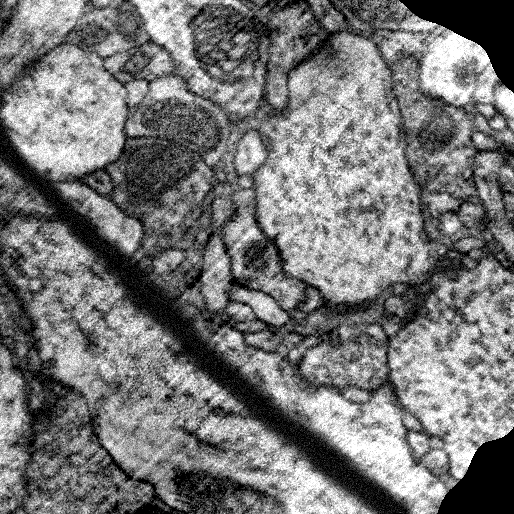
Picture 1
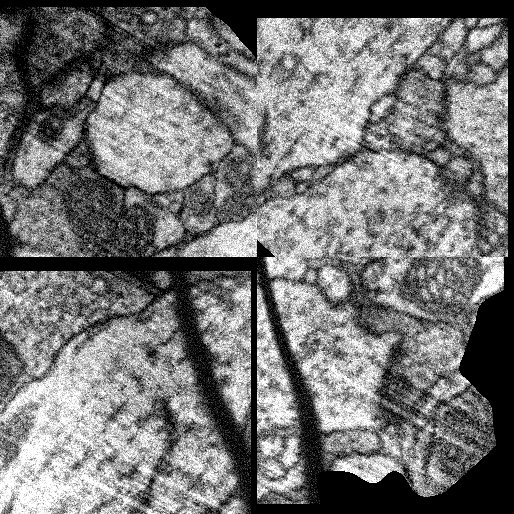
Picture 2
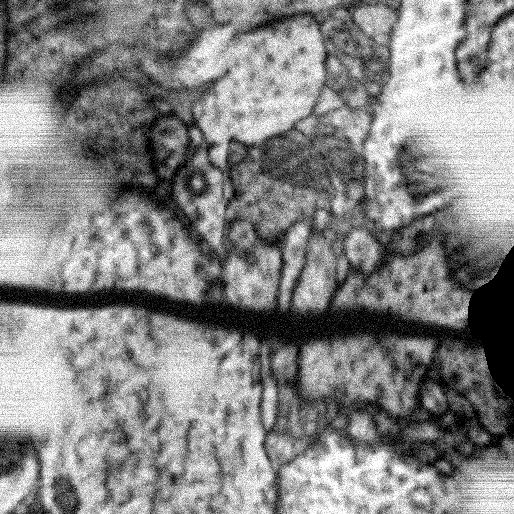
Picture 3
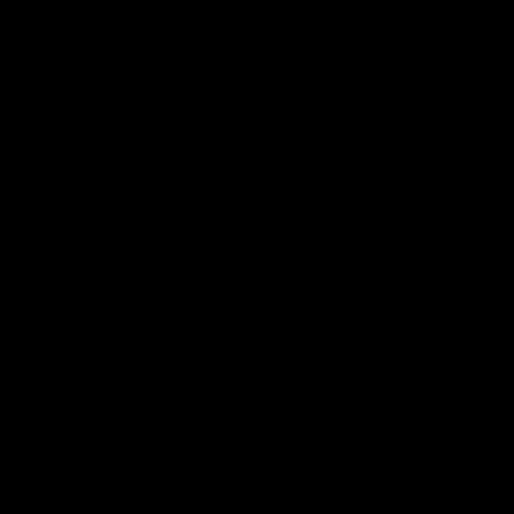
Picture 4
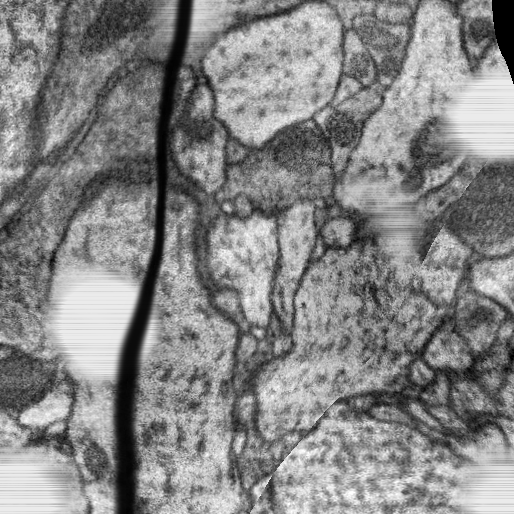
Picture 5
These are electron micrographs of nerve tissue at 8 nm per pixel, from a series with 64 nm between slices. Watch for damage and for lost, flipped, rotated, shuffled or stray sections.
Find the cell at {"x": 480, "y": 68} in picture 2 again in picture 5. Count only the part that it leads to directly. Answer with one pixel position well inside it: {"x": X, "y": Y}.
{"x": 283, "y": 345}

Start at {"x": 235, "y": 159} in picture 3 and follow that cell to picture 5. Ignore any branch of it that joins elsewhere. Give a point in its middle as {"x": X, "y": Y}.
{"x": 237, "y": 153}

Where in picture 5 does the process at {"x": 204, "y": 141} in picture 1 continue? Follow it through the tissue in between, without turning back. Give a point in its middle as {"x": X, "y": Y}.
{"x": 342, "y": 123}

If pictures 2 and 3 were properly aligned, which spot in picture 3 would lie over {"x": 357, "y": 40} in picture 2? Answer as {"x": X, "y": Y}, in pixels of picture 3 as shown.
{"x": 204, "y": 426}

